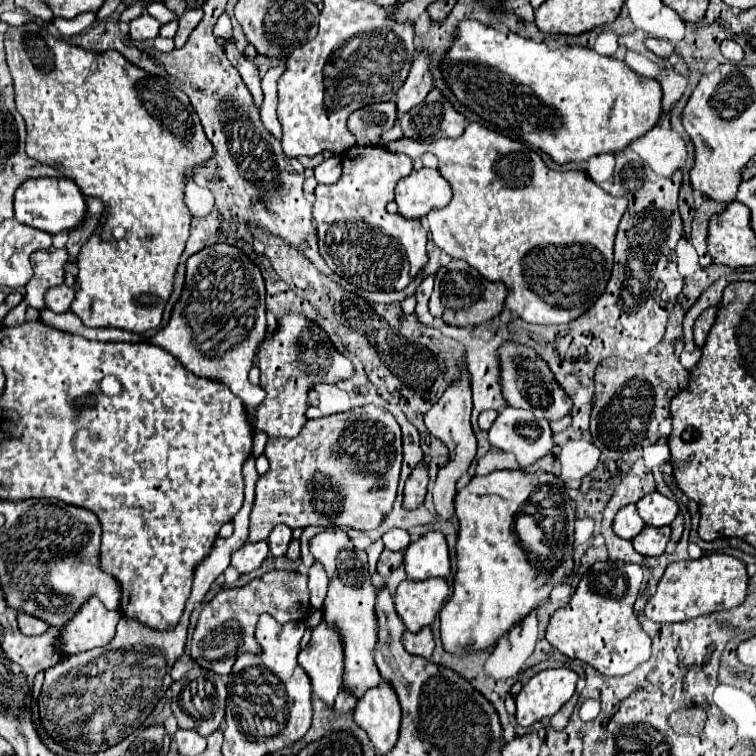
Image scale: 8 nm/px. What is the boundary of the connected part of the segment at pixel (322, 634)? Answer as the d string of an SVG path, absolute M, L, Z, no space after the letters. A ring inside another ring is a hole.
M321 620L321 624L317 628L313 628L311 642L299 652L299 664L305 668L305 672L311 678L313 694L319 696L325 704L333 706L333 702L335 702L335 708L339 712L347 712L347 710L355 708L357 698L351 698L351 694L345 694L345 690L339 690L343 684L343 646L341 646L341 634L337 634L337 628L329 626L325 620Z

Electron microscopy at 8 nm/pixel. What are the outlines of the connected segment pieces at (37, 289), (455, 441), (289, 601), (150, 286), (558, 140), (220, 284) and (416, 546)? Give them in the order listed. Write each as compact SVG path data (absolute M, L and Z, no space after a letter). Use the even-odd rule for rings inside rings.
M49 248L51 258L49 260L41 260L37 264L33 264L33 278L27 282L25 286L26 294L23 300L13 308L5 317L3 325L5 327L19 326L24 322L22 313L27 307L32 306L39 311L46 308L44 295L49 288L63 284L65 280L65 264L69 260L69 254L65 248L57 250L57 248Z
M467 366L459 368L459 378L449 384L449 388L443 392L443 396L433 404L433 408L425 414L425 426L431 432L431 436L439 438L447 448L449 448L449 462L439 470L435 488L433 488L433 502L437 516L449 520L455 514L453 508L453 498L457 494L457 480L467 472L475 458L477 450L477 440L471 428L471 410L473 410L473 400L471 400L471 374Z
M273 570L241 588L221 588L199 614L191 640L191 658L197 660L203 668L215 670L217 674L229 674L239 654L257 650L255 624L263 612L269 612L277 616L281 624L287 624L291 620L303 620L309 610L307 576L299 572Z
M27 24L25 28L9 28L5 34L5 50L7 50L7 64L15 82L15 102L17 102L17 110L21 112L21 116L27 122L27 154L43 164L55 166L65 178L73 180L79 190L85 196L95 196L99 200L103 200L103 204L107 204L105 208L105 216L99 224L99 228L89 236L89 240L83 244L77 266L79 266L79 274L77 274L77 284L75 284L75 300L71 302L71 310L83 320L85 326L113 326L113 328L121 328L121 330L129 330L135 334L143 334L147 330L159 328L161 318L163 318L163 308L169 302L169 296L173 294L173 282L175 282L175 274L177 274L177 266L179 266L179 258L185 250L185 242L189 238L189 224L191 224L191 212L183 200L185 196L185 184L187 184L187 172L193 172L197 166L205 164L209 158L213 158L215 150L213 144L205 138L203 126L197 118L197 112L193 110L187 94L179 88L175 88L173 84L169 84L163 78L157 78L137 66L133 66L131 62L127 62L119 52L109 50L109 52L89 52L85 48L67 44L63 40L53 38L47 30L35 26L35 24Z
M475 20L459 22L455 40L439 64L441 76L455 98L471 112L489 122L497 132L525 140L549 154L557 164L583 162L597 154L625 150L635 138L651 130L661 114L661 86L653 78L633 72L625 62L601 56L583 46L549 48L545 42L503 32Z
M215 244L209 248L203 248L201 252L193 254L193 258L187 260L187 278L185 278L185 290L179 298L179 302L173 308L169 324L159 330L151 342L173 354L177 360L183 362L187 370L191 370L197 376L219 380L223 382L233 394L239 397L246 409L255 409L266 396L261 386L255 386L249 382L247 374L253 366L253 358L265 338L267 324L265 324L265 282L261 276L261 270L235 246L227 244Z
M441 532L423 534L407 546L403 564L411 580L425 580L431 576L445 578L451 572L445 536Z

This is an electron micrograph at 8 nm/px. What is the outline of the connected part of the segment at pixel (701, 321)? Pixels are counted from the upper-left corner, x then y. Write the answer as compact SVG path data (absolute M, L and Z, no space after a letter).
M711 306L711 308L707 308L707 310L697 318L697 322L695 322L695 344L697 344L699 348L705 344L705 338L707 338L707 334L709 334L711 326L713 326L715 316L717 316L717 306Z

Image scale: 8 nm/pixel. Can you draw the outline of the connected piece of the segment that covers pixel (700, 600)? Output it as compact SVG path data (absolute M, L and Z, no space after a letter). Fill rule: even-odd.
M707 554L699 560L671 562L657 584L657 592L645 604L645 616L653 622L683 622L701 614L737 608L747 596L747 582L745 564L727 554Z

